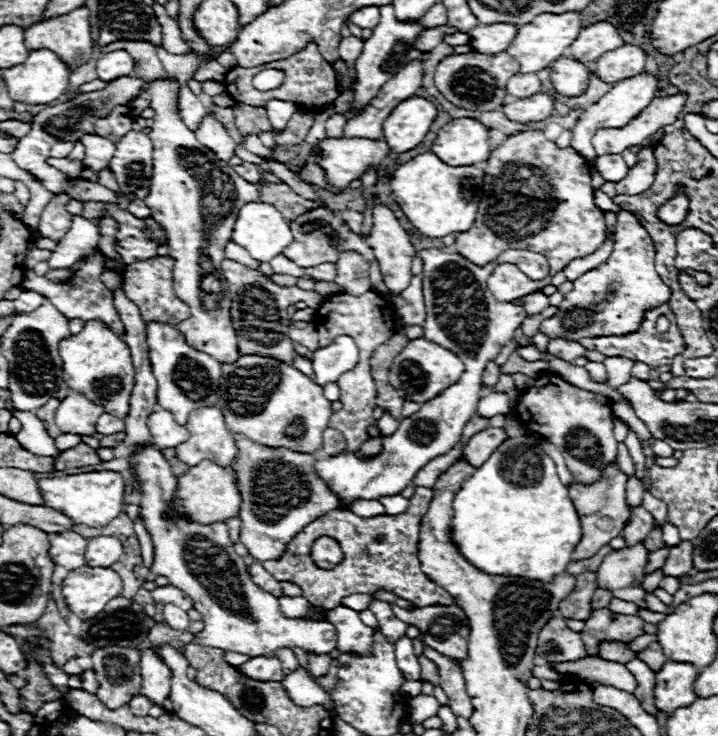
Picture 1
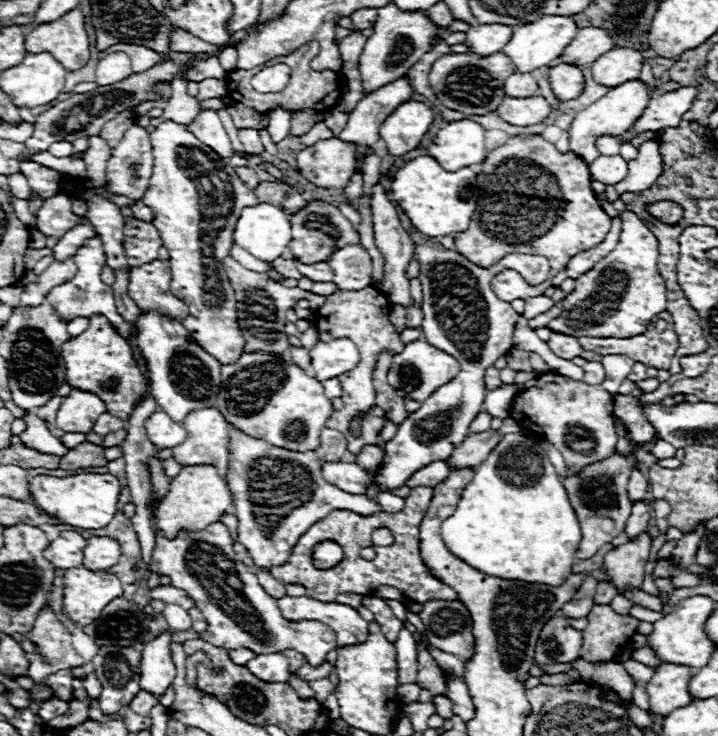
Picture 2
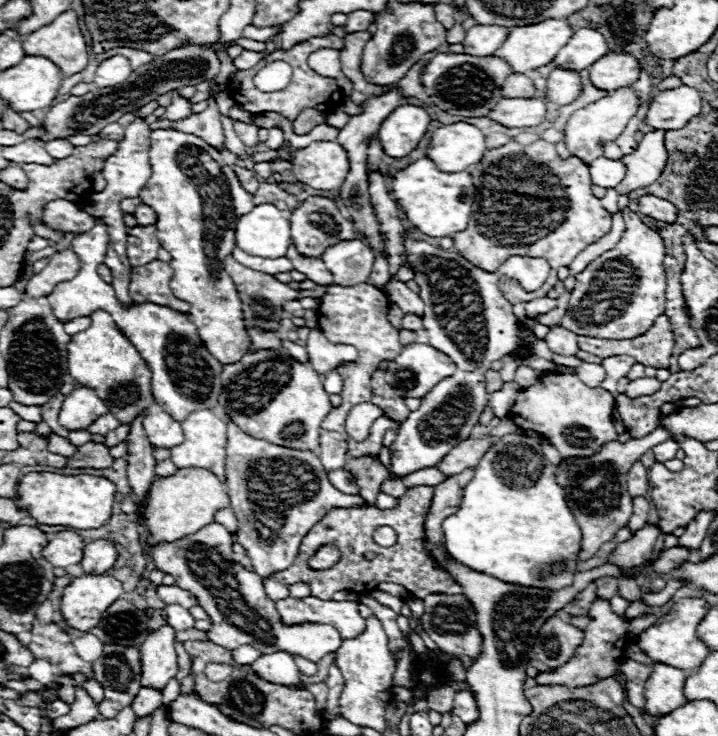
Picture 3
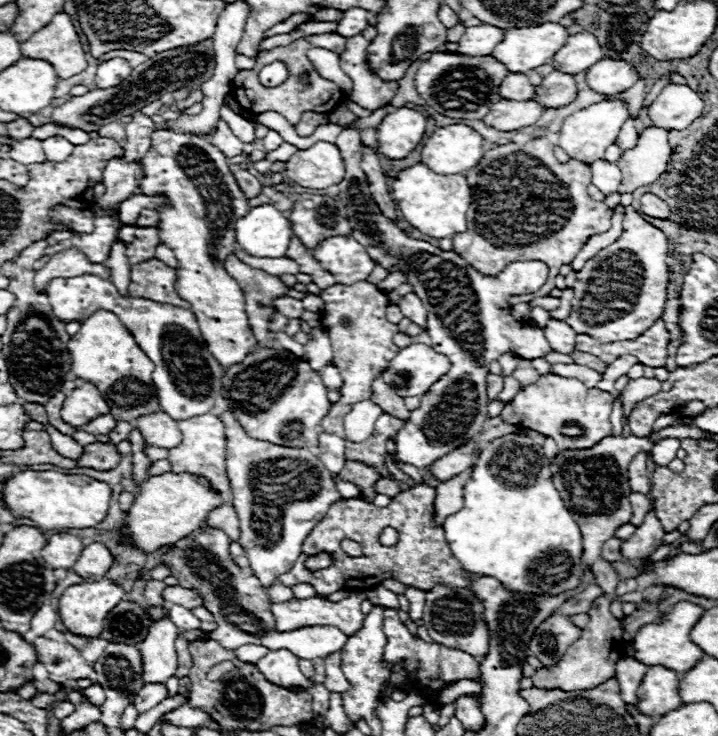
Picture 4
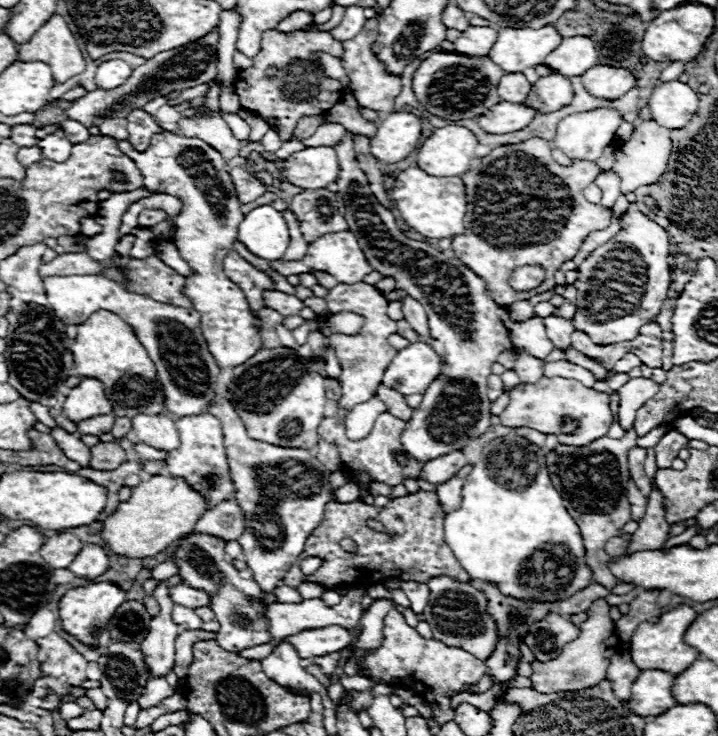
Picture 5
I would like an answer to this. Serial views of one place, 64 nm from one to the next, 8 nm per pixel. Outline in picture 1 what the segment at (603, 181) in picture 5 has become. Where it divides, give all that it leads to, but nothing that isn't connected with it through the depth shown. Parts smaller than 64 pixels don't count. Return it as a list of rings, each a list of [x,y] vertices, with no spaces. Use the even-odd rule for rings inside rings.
[[[620,154],[598,156],[598,172],[606,182],[618,182],[628,174],[628,166]]]

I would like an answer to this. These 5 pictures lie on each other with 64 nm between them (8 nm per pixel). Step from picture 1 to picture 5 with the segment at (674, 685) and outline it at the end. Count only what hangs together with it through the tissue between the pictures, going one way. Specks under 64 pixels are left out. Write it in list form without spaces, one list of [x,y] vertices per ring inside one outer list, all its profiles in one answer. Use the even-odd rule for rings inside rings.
[[[644,670],[632,684],[630,708],[638,716],[660,716],[664,710],[678,706],[672,696],[674,676],[664,670]]]

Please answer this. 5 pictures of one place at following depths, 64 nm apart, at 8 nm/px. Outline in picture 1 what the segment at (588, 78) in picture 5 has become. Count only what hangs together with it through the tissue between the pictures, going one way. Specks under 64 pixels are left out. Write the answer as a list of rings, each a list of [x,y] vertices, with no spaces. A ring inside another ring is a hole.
[[[624,44],[620,48],[600,56],[594,64],[594,74],[604,82],[614,84],[624,78],[640,74],[644,70],[646,58],[648,58],[648,54],[640,46]]]

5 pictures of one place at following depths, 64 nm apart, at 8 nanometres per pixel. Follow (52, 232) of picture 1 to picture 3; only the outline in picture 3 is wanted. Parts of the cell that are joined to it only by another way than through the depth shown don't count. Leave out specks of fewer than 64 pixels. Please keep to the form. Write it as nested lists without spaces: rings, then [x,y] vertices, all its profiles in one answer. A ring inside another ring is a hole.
[[[52,200],[44,206],[42,222],[50,230],[58,232],[88,232],[94,226],[90,214],[78,210],[70,200]]]

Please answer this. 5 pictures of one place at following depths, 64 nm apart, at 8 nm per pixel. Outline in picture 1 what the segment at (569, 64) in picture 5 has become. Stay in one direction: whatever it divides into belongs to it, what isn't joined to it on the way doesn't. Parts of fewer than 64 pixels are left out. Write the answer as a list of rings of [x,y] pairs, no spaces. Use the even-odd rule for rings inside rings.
[[[596,22],[580,30],[580,38],[572,42],[568,54],[580,62],[596,62],[604,52],[622,46],[624,40],[610,22]]]

